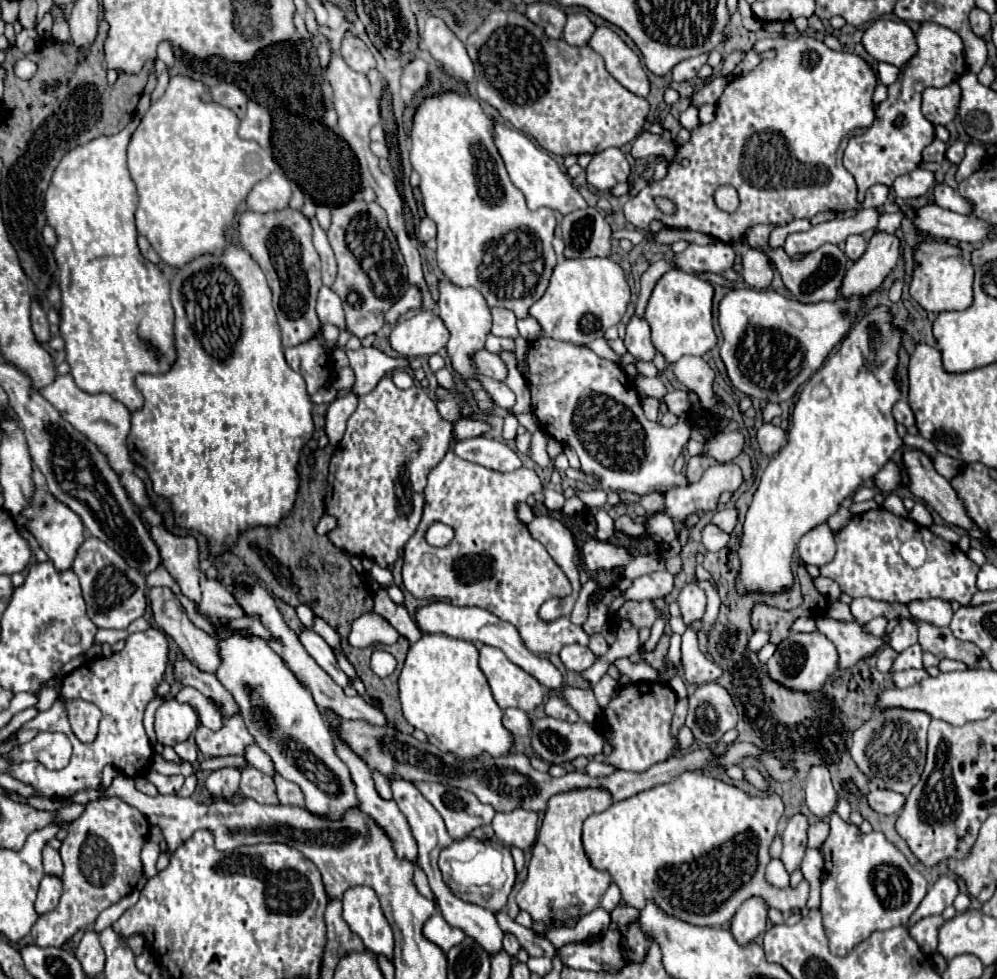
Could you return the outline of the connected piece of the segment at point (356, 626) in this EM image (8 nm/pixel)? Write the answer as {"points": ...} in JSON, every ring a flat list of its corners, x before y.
{"points":[[368,611,362,617,358,617,352,623,352,629,348,635,348,643,356,649,364,649,372,643,392,645,396,639,398,639,398,631,374,611]]}

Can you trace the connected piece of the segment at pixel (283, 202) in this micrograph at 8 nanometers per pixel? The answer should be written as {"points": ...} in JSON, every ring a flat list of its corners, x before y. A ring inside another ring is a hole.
{"points":[[270,173,266,179,256,183,246,197,246,207,256,213,268,213,288,207,290,181,282,173]]}

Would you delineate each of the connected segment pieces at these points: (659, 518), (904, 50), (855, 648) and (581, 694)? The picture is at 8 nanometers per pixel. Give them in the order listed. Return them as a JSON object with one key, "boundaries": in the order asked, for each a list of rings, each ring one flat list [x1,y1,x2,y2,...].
{"boundaries":[[[658,513,656,517,648,517,646,519,646,527,648,527,648,535,656,541,656,543,666,543,672,541,676,537,676,531,672,527,672,519,668,515]],[[892,19,874,21,866,29,862,43,876,61,886,61,896,67,906,65,918,51,914,31,904,21]],[[820,615,814,619,820,633,824,633,838,649,840,667,850,667,858,659,872,655,882,643,882,637,874,637,862,631,862,625,856,623,842,623,828,615]],[[566,687,566,691,562,693,562,697,566,699,566,703,578,711,578,715,588,721,588,723,596,723,598,717,598,701,592,693,592,689,584,689,584,687]]]}

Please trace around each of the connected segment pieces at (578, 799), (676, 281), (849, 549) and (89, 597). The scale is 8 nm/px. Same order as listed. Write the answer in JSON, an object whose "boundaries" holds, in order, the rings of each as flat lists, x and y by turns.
{"boundaries":[[[602,787,572,789,558,793,548,801,542,829,538,831,536,843,532,847,526,881,516,895,520,909,528,911,534,921,548,923,548,913,590,913,600,905,600,897,612,879,610,873,592,867,582,847,582,823,588,815,608,809,612,803,612,793]],[[672,269,656,283,646,307,646,321,652,329,652,343,668,363,682,355,704,355,716,347,718,339,712,325,714,287,694,273]],[[882,507,854,515,854,519,850,519,850,523,836,533,836,545,838,545,838,553,830,563,820,567,820,573,824,577,834,579,840,585,840,589,850,597,870,597,888,603,894,601,912,603,912,601,938,597,944,601,958,601,960,605,968,605,978,591,976,575,980,567,966,553,962,553,956,545,952,547,950,543,942,541,940,537,920,527,910,518,896,517]],[[98,537,84,539,84,543,78,547,72,569,80,577,88,617,96,623,96,627,126,629,134,619,144,615,146,579,140,577,136,569,128,569,126,561]]]}

